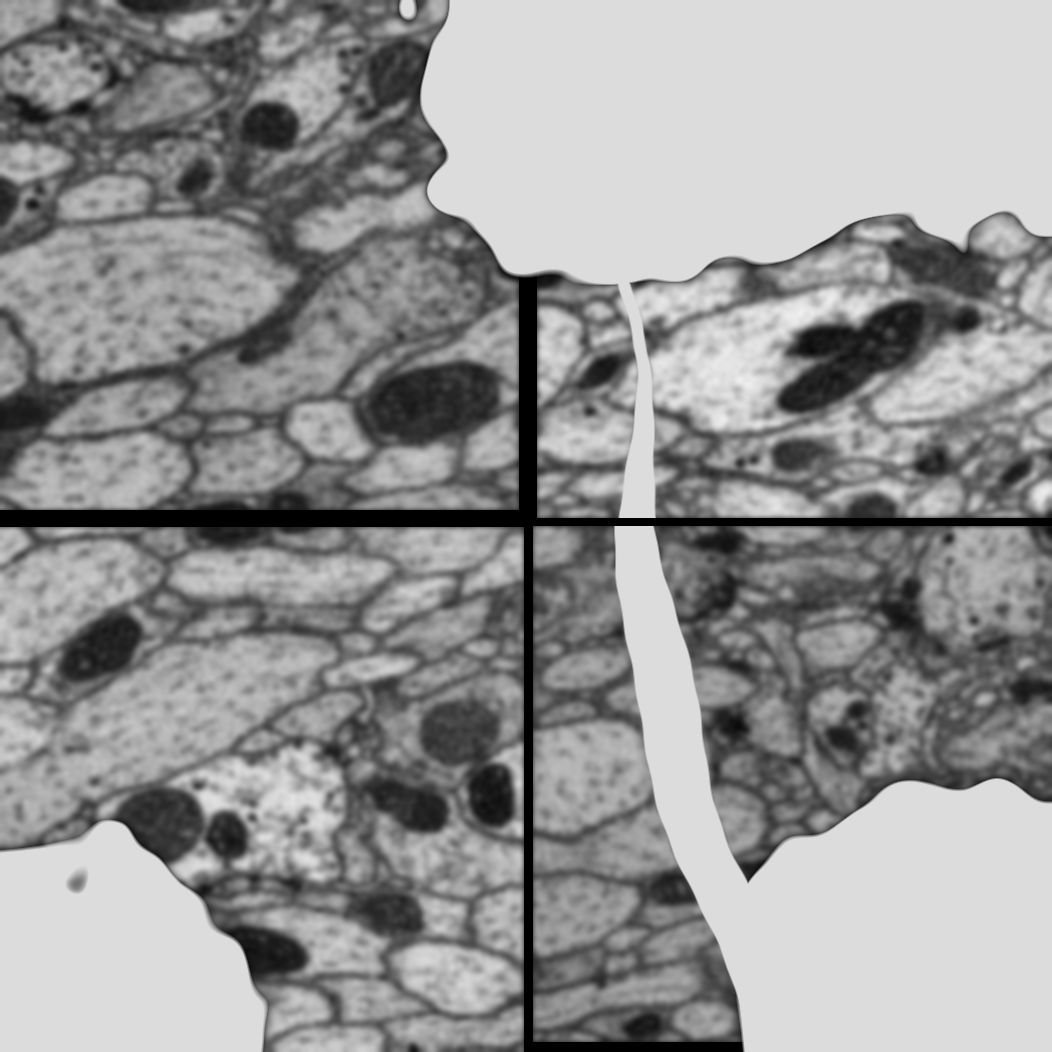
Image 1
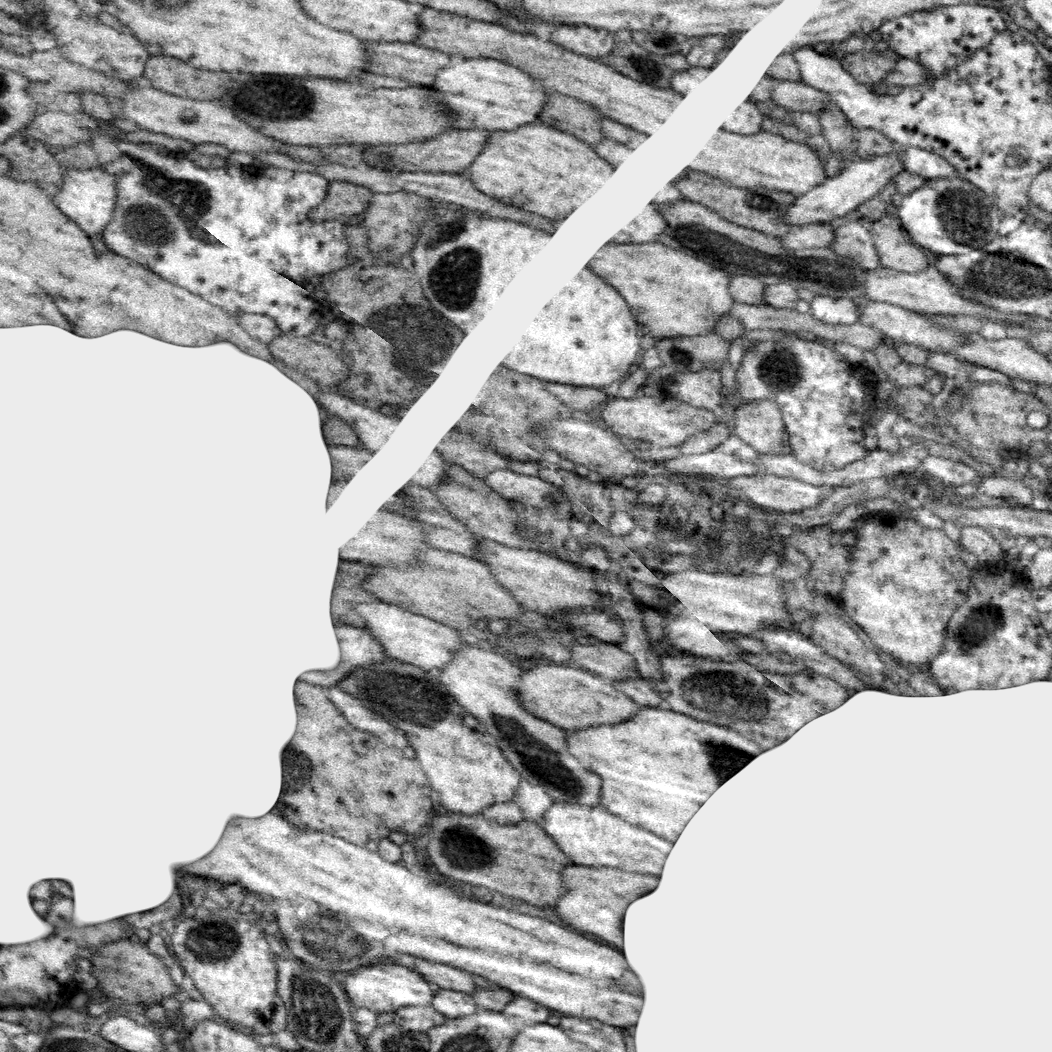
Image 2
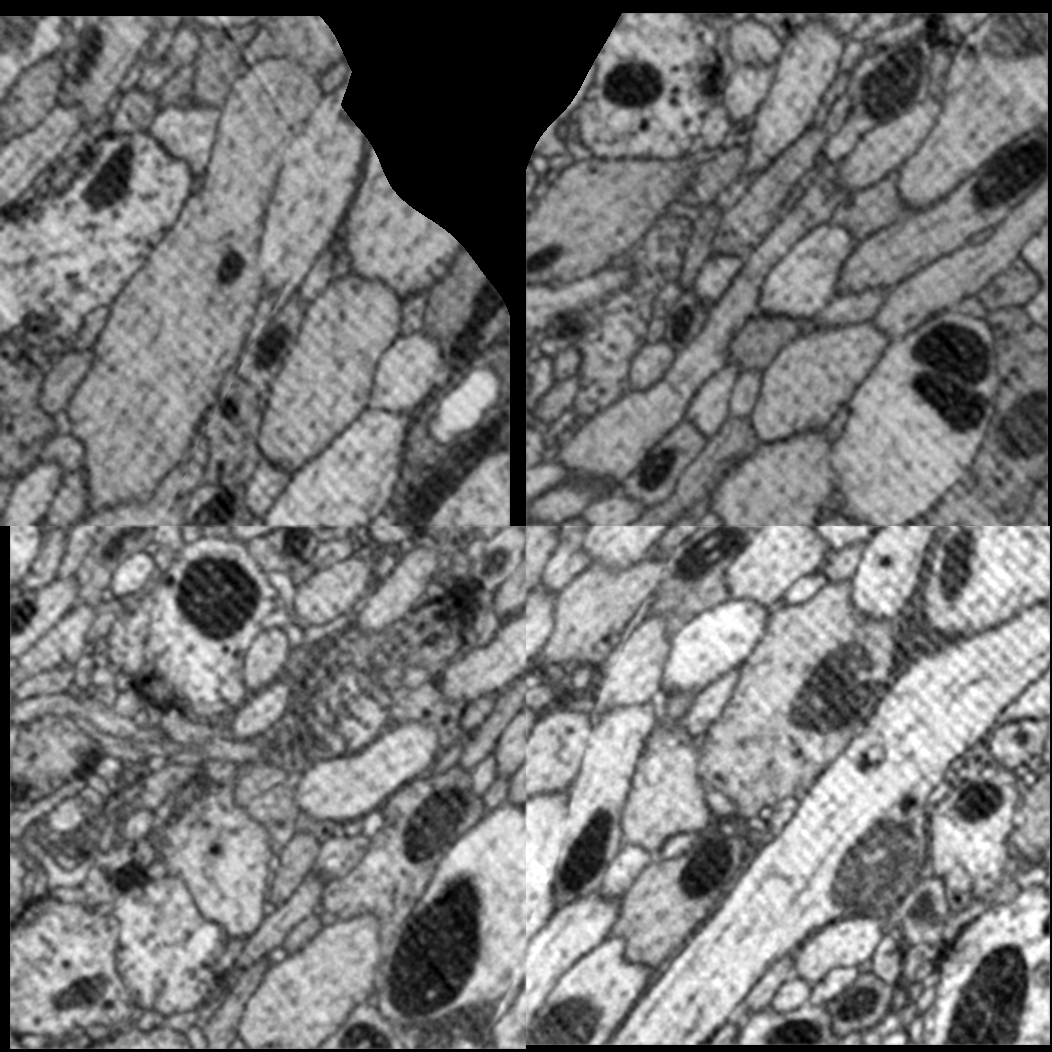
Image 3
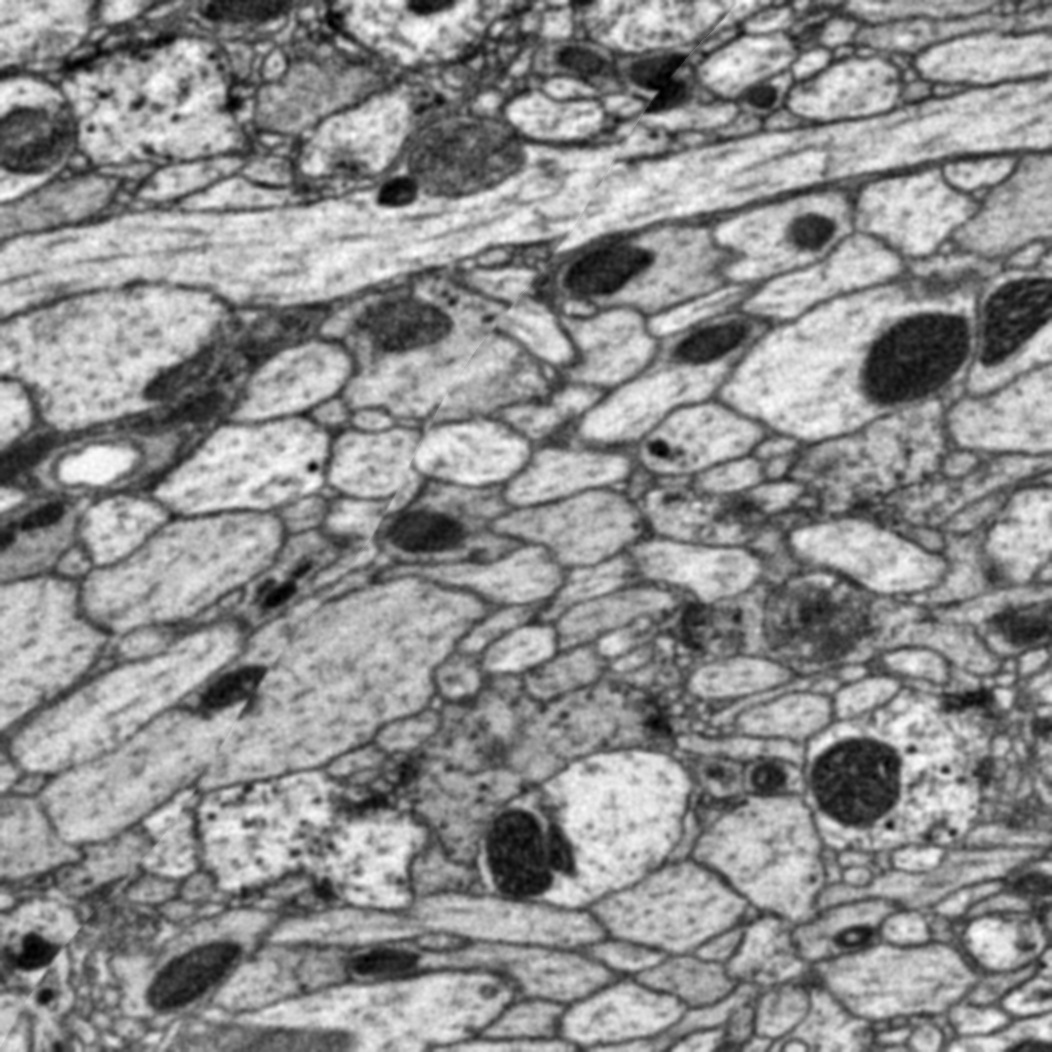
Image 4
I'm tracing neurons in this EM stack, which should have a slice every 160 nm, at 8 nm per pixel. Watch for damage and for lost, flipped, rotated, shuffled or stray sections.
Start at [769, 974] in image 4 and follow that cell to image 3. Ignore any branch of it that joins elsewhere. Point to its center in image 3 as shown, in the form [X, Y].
[709, 408]

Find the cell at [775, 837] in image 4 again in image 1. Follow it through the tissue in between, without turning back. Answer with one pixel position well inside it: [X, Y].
[419, 831]

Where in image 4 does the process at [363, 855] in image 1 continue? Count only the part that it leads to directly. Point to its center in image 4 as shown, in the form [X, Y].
[429, 872]

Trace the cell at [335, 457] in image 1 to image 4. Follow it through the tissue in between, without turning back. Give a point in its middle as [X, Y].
[477, 452]

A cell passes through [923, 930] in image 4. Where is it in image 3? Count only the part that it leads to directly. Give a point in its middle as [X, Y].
[610, 514]

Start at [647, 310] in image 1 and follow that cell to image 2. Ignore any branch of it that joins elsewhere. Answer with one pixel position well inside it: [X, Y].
[588, 834]

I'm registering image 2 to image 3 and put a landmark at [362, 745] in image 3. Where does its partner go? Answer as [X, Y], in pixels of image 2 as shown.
[738, 579]

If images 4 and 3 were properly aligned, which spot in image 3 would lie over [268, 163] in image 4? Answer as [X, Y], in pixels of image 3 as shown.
[1026, 752]

